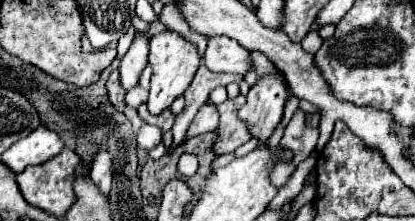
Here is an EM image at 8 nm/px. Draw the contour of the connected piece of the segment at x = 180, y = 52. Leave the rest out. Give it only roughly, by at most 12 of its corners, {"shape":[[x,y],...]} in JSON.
{"shape":[[178,32],[150,38],[148,110],[160,114],[190,86],[198,48]]}

